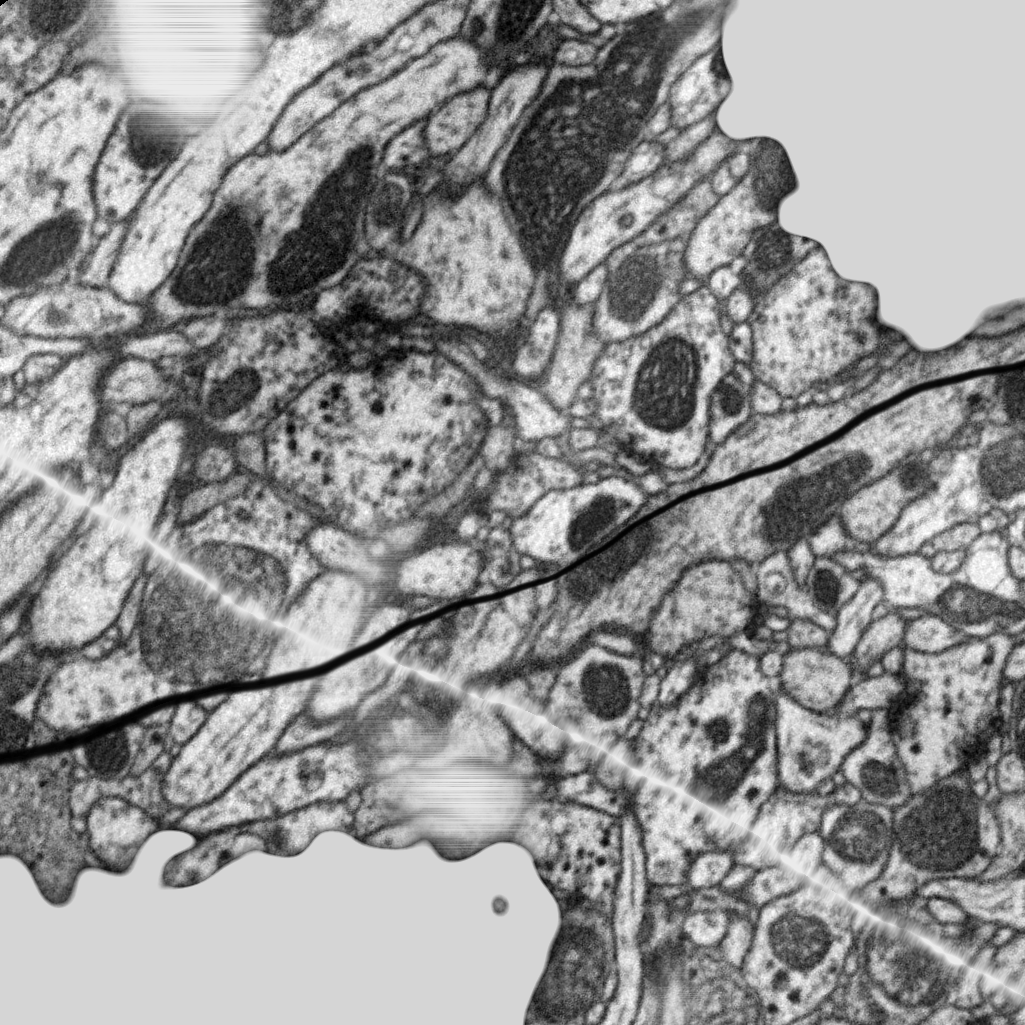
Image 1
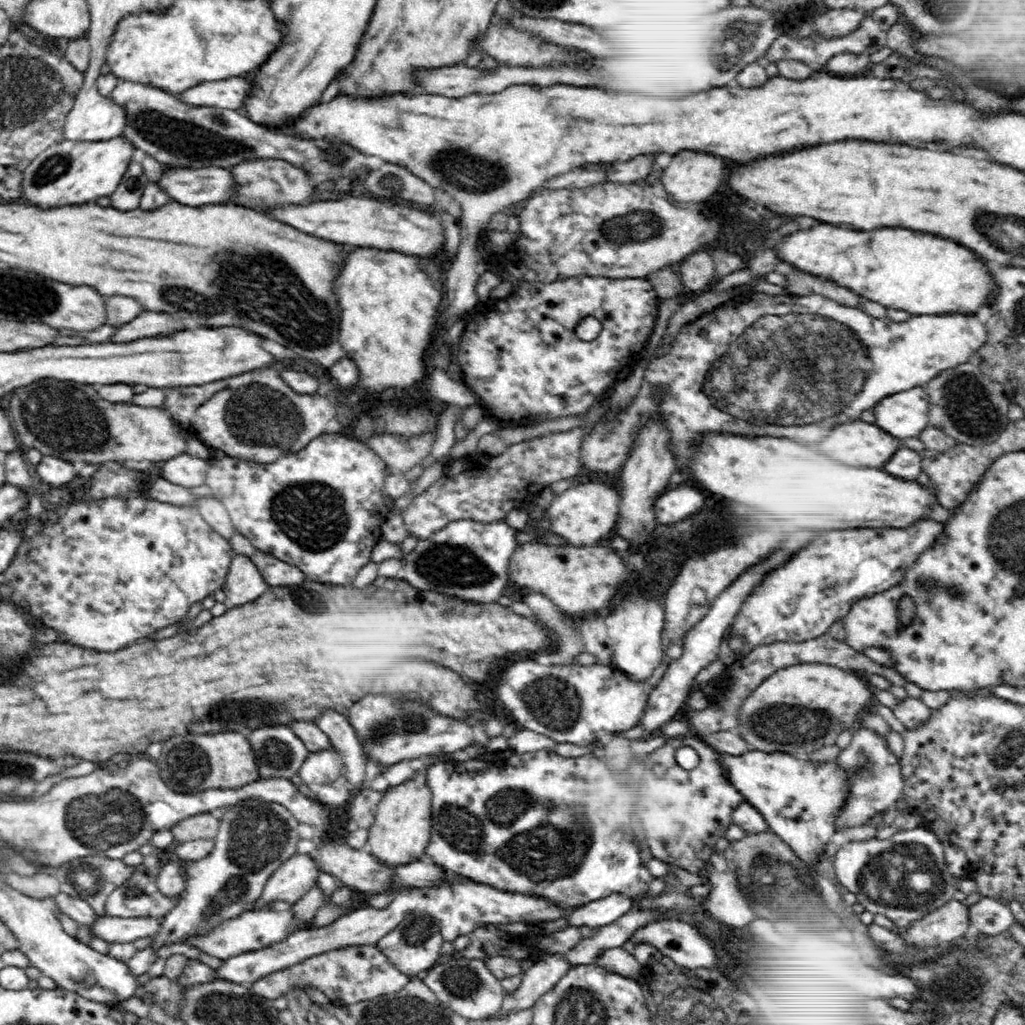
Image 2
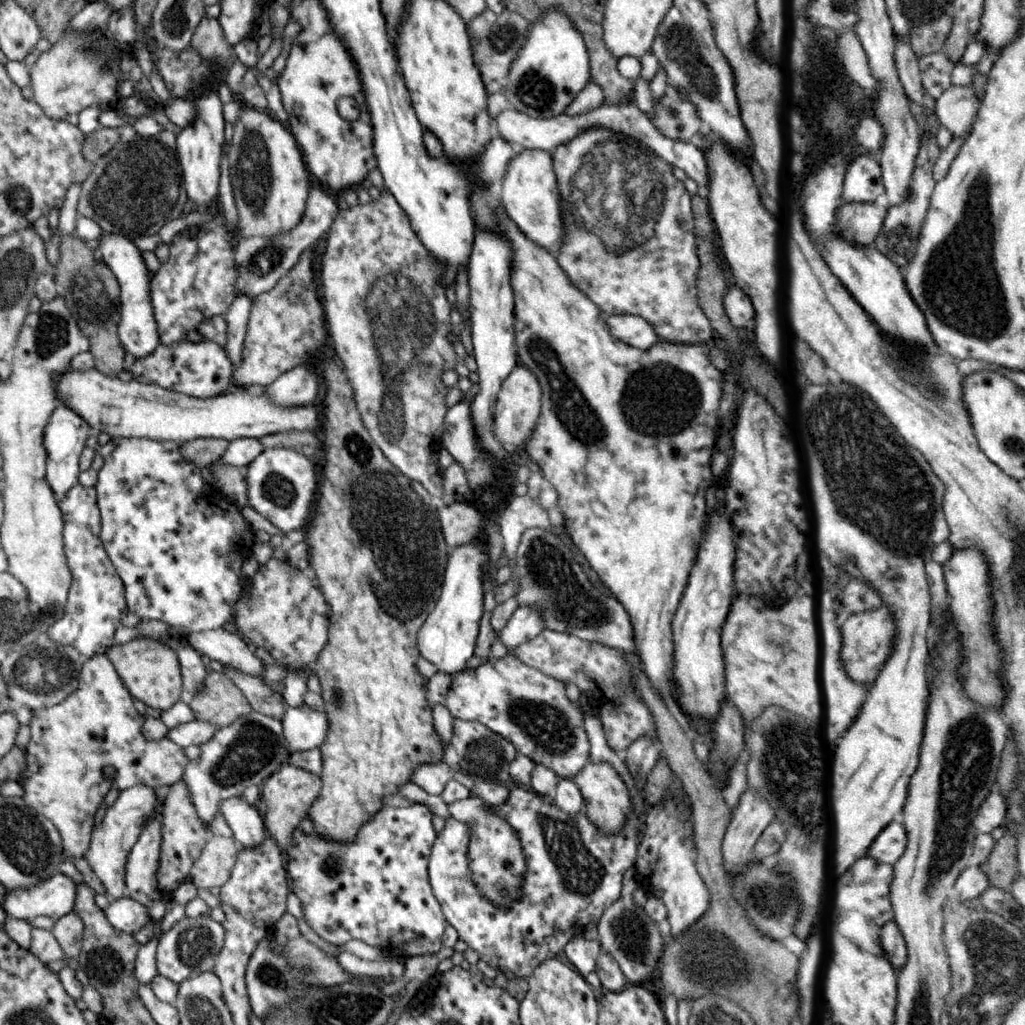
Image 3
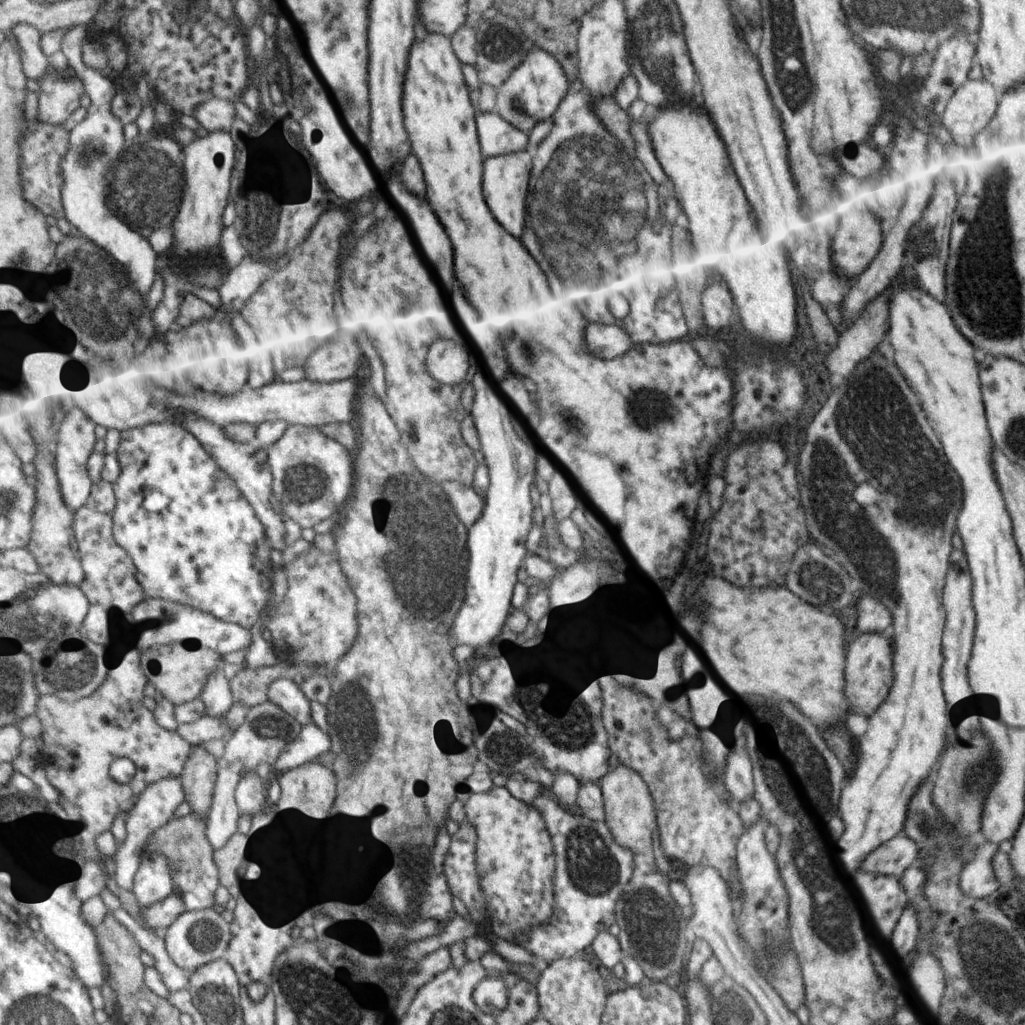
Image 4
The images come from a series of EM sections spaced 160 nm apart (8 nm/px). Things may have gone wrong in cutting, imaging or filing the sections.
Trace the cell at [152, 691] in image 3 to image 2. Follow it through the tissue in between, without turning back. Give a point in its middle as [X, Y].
[399, 834]

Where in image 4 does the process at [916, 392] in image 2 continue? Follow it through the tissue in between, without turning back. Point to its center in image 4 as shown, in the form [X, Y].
[536, 88]

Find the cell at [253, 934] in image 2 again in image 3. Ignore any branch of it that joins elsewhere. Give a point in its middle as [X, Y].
[72, 743]

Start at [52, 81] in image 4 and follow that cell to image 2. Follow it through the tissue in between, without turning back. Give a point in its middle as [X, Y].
[945, 926]

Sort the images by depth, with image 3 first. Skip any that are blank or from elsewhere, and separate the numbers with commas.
3, 4, 1, 2

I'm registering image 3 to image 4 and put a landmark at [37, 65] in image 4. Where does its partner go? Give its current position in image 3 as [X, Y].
[39, 69]

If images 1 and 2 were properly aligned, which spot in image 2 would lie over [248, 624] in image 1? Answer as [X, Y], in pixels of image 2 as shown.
[785, 406]

